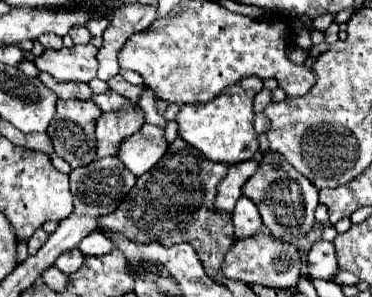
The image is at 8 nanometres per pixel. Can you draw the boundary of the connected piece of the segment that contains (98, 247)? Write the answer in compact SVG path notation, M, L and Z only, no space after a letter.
M95 230L87 238L83 238L83 242L79 244L79 250L85 256L101 256L115 250L115 242L109 236L105 236L101 230Z

